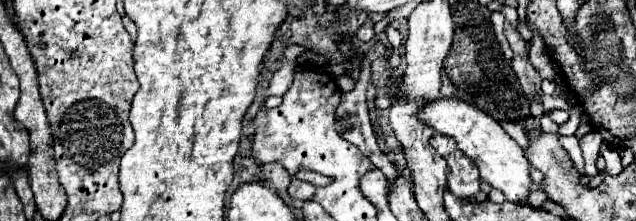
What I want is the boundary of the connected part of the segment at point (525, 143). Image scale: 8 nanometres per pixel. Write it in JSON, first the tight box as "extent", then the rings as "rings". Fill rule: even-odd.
{"extent":[502,120,530,151],"rings":[[[502,120],[502,126],[504,126],[504,130],[520,144],[520,147],[525,151],[528,146],[530,146],[530,140],[528,140],[528,136],[526,136],[526,132],[520,128],[520,126],[516,126],[516,124],[512,124],[510,120]]]}

